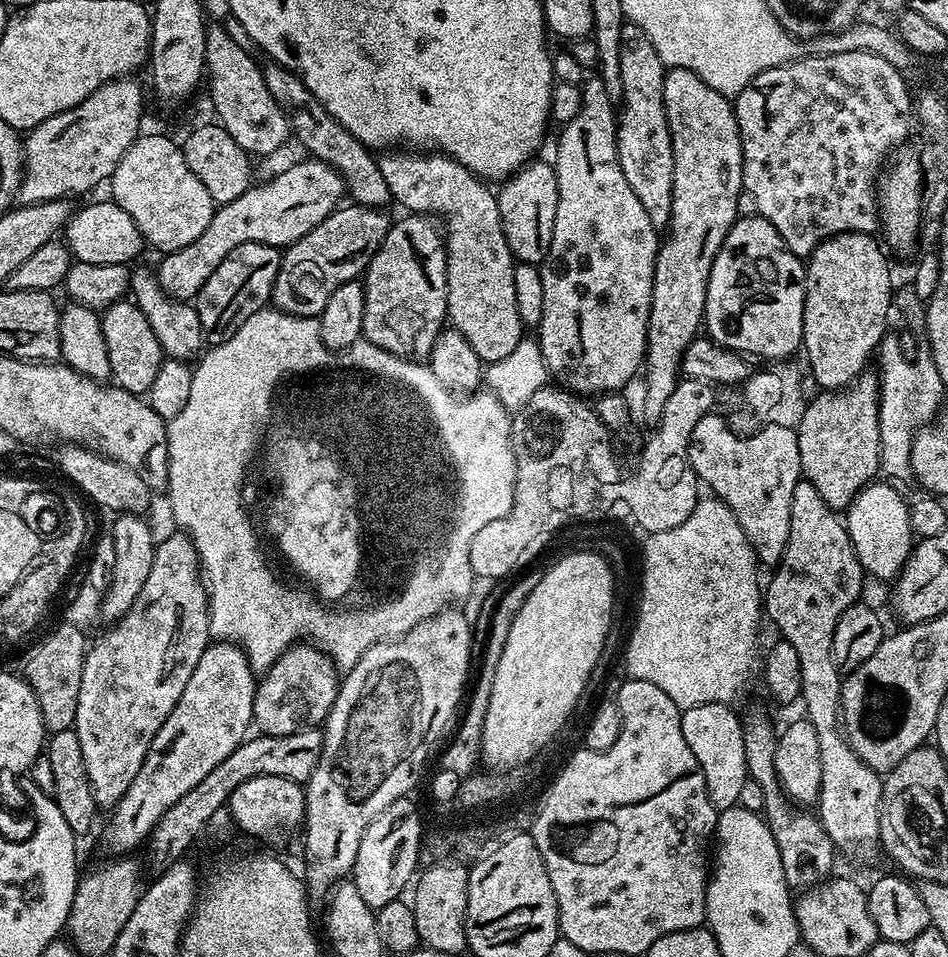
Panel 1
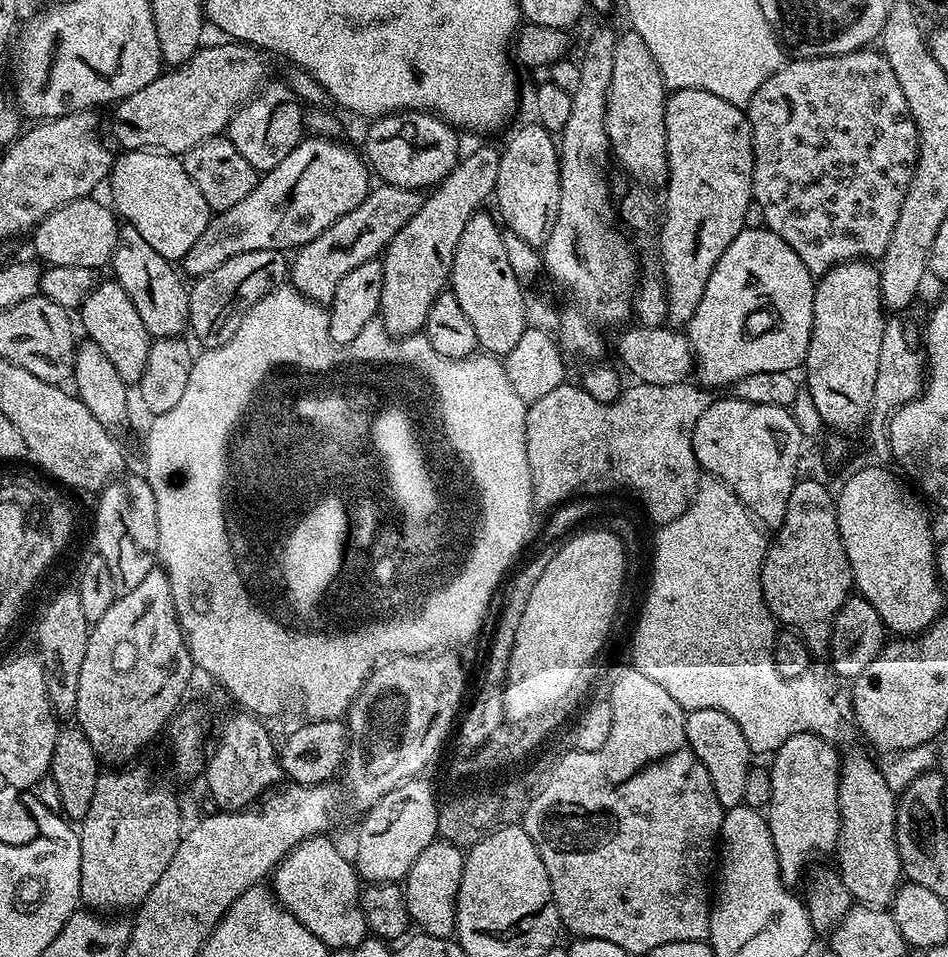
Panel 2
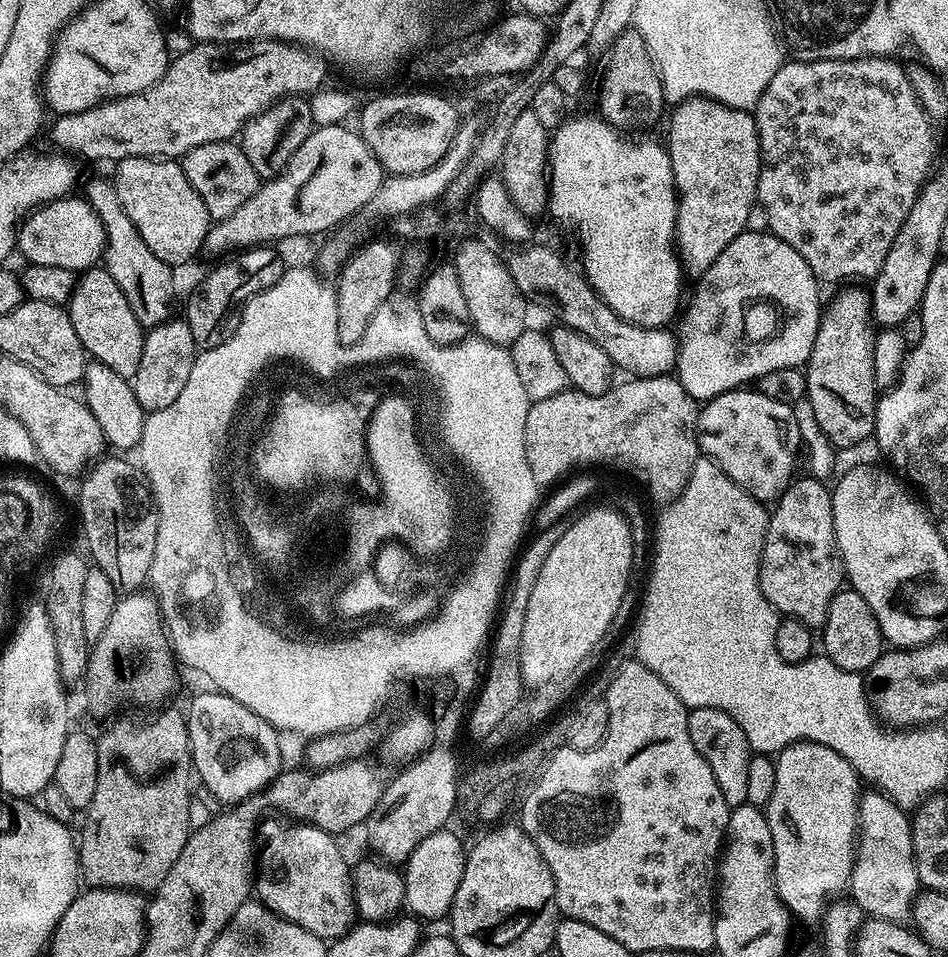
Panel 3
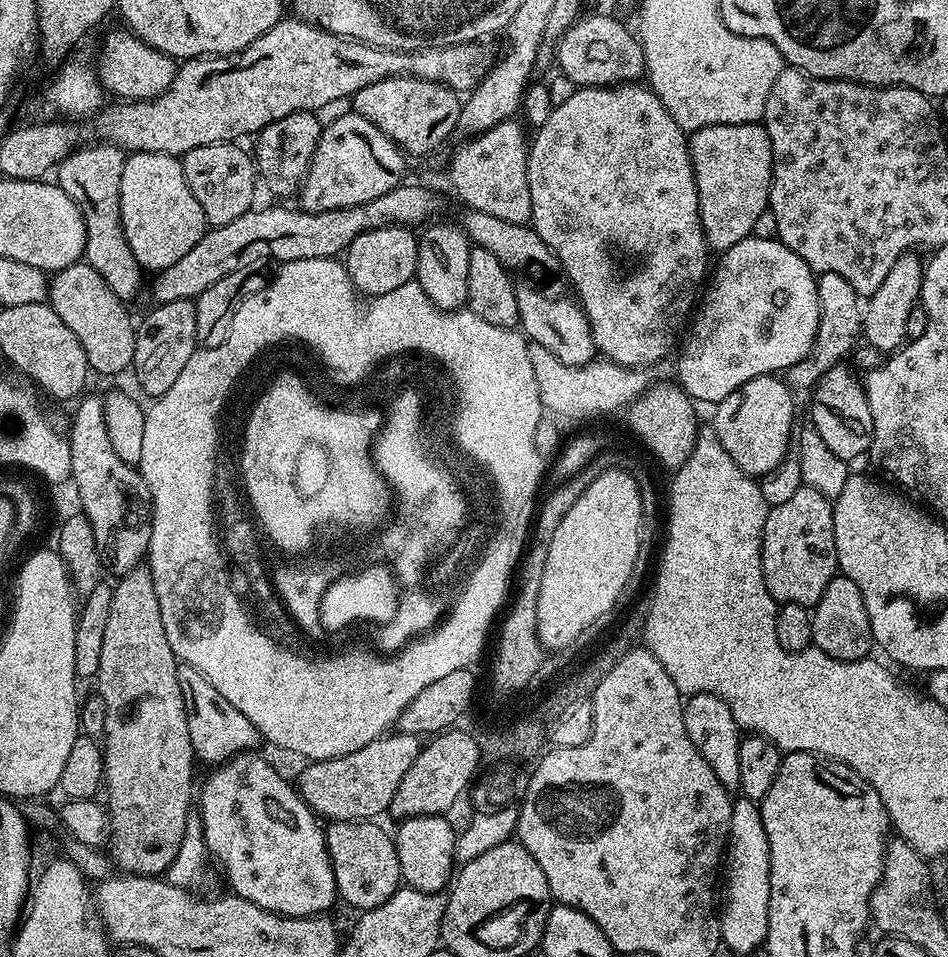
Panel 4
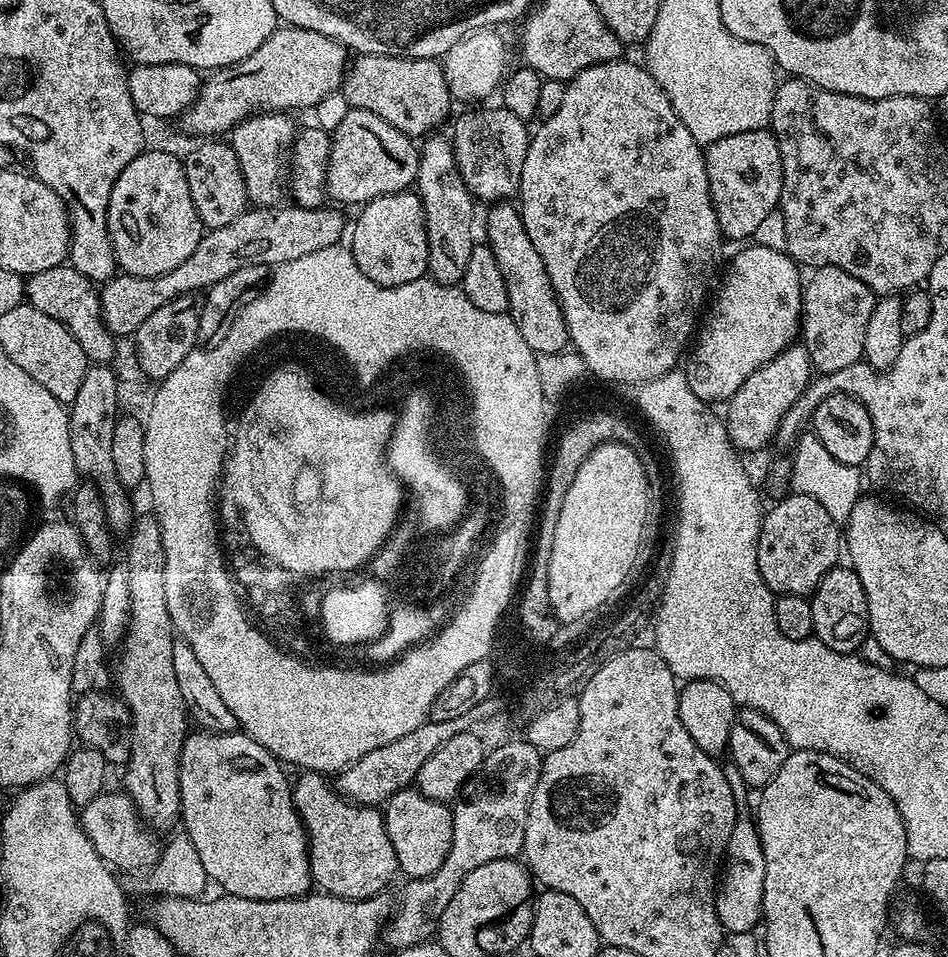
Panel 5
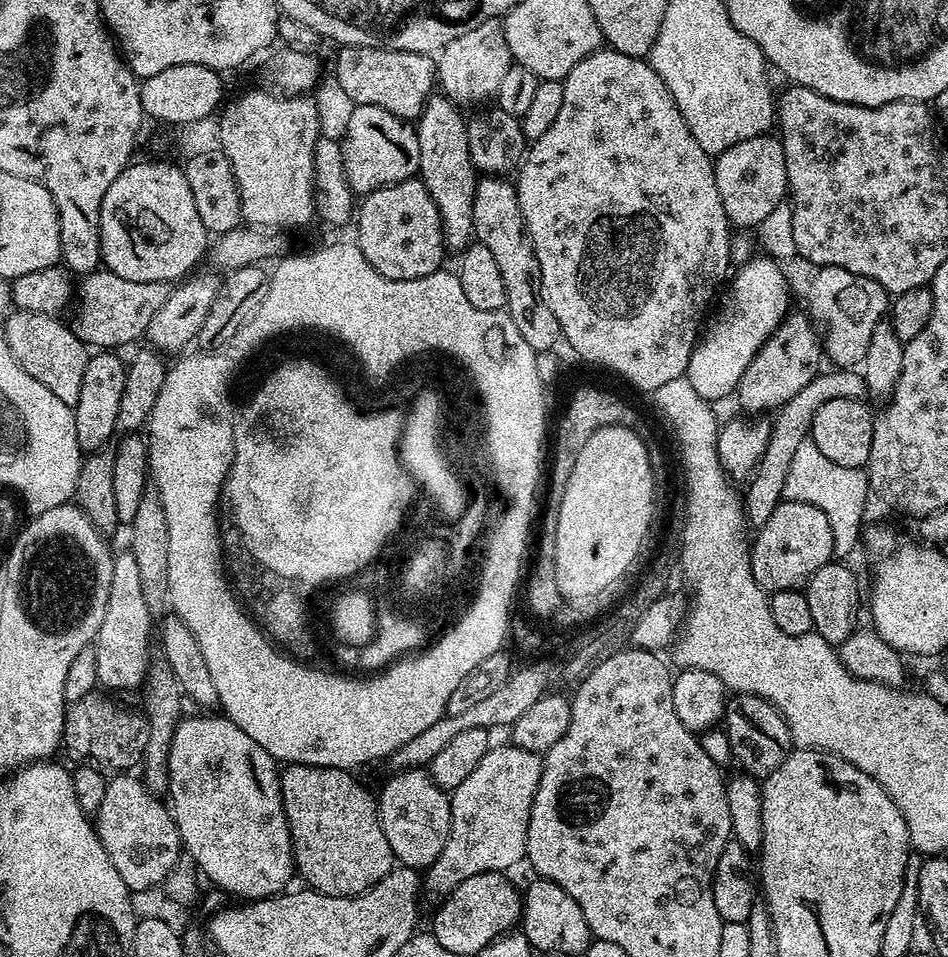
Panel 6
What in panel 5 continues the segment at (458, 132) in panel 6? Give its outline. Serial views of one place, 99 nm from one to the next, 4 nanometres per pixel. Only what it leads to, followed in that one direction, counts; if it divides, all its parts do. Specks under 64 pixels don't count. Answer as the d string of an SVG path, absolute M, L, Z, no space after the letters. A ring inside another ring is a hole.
M429 135L419 145L420 165L414 188L426 214L426 236L430 246L428 276L439 284L456 286L463 281L466 262L470 262L470 250L474 243L472 219L476 216L477 205L472 191L466 186L466 182L462 182L451 139L447 135L440 135Z

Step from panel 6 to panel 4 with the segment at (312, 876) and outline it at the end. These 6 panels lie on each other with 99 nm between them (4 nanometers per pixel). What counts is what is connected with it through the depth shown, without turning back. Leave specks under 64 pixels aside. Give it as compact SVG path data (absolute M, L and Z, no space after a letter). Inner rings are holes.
M337 820L327 825L324 834L339 899L355 910L382 906L402 887L396 841L376 824L372 820Z

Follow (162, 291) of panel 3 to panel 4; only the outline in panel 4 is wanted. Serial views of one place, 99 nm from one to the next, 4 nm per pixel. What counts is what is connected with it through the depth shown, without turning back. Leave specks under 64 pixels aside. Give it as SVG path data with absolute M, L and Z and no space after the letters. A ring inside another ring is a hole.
M92 142L81 146L60 161L54 172L55 183L79 206L86 226L86 246L83 259L106 281L106 286L118 294L125 302L140 292L140 283L145 273L142 271L130 242L126 240L124 227L120 224L120 191L122 190L122 166L126 159L123 148L115 148L112 144Z

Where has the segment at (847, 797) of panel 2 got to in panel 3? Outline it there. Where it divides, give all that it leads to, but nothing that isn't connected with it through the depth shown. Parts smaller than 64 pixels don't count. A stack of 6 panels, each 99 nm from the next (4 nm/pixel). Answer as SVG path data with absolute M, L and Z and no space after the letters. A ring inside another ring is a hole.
M865 791L860 799L860 827L856 865L852 868L851 899L862 909L865 917L904 924L906 918L913 915L921 892L909 813L883 792Z

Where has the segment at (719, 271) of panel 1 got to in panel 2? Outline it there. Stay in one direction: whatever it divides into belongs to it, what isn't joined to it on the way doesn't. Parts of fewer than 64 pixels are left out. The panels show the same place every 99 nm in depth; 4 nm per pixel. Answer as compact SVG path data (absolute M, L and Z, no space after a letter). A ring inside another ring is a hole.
M765 226L763 228L744 227L726 246L722 258L706 282L706 294L694 310L694 318L686 326L686 335L692 344L694 372L699 383L735 385L736 381L746 378L746 374L759 372L792 372L803 365L814 322L814 290L816 280L810 270L798 258L778 234Z

